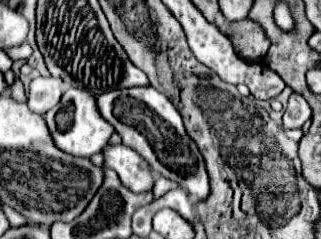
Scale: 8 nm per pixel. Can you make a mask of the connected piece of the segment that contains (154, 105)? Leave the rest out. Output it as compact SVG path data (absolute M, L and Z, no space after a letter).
M131 87L117 89L97 97L101 115L115 127L121 135L123 145L135 149L157 173L177 181L195 199L205 199L209 191L209 179L205 171L203 157L199 155L195 143L185 133L183 119L175 105L159 93L155 87Z

